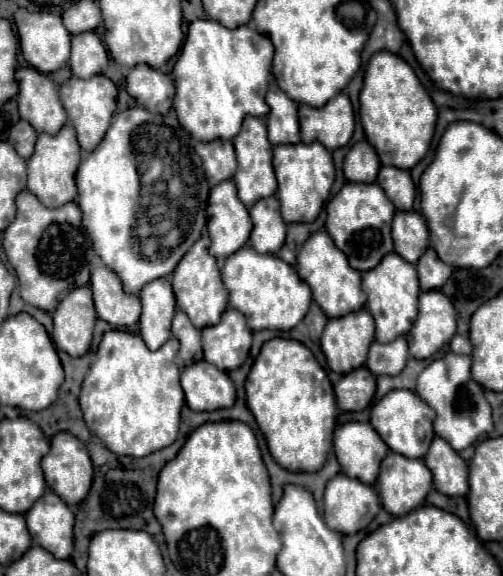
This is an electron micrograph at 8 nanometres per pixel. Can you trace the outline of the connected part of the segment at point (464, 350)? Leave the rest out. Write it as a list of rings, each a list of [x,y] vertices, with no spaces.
[[[455,334],[449,346],[451,346],[451,350],[457,352],[457,354],[471,354],[471,350],[473,350],[469,338],[467,338],[467,336],[461,336],[461,334]]]

